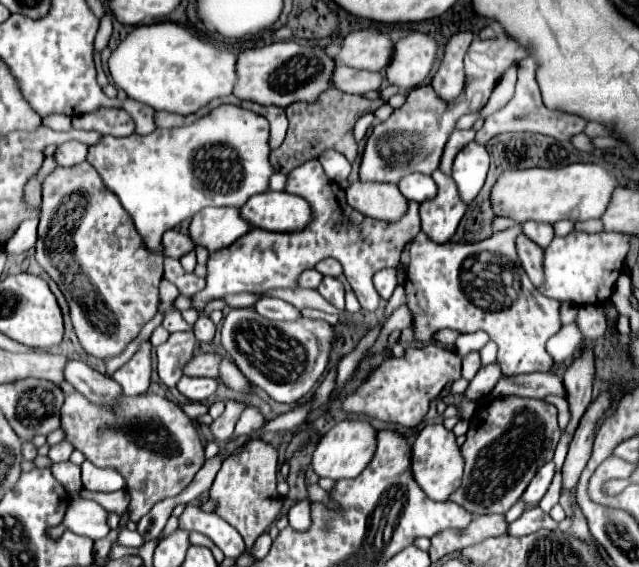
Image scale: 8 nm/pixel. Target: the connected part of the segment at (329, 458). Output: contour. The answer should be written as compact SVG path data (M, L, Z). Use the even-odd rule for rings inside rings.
M345 419L333 425L317 443L311 463L319 477L333 477L335 481L345 477L357 477L373 459L377 449L377 429L365 419Z

